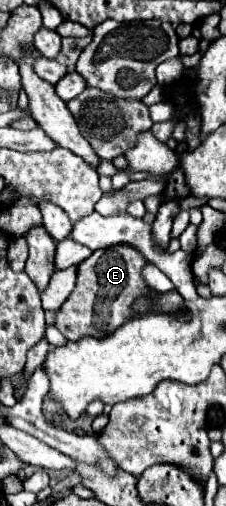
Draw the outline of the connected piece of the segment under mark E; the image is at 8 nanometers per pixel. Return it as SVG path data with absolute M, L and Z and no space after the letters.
M113 246L111 250L95 250L87 260L79 264L77 286L71 296L63 304L57 314L55 326L69 340L81 340L83 336L103 338L115 332L115 328L123 326L131 320L131 304L139 300L139 296L157 296L141 276L145 258L131 246Z

